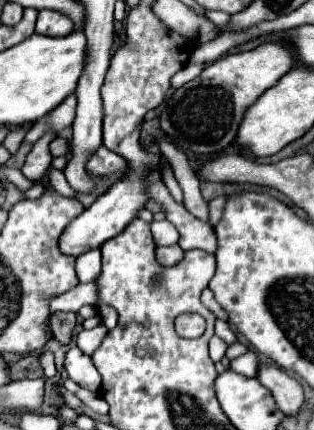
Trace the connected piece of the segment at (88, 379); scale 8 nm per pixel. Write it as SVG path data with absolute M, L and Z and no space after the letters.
M71 347L65 357L65 369L69 377L79 383L81 387L87 387L91 391L97 391L101 385L101 375L97 373L93 359L85 355L79 347Z

